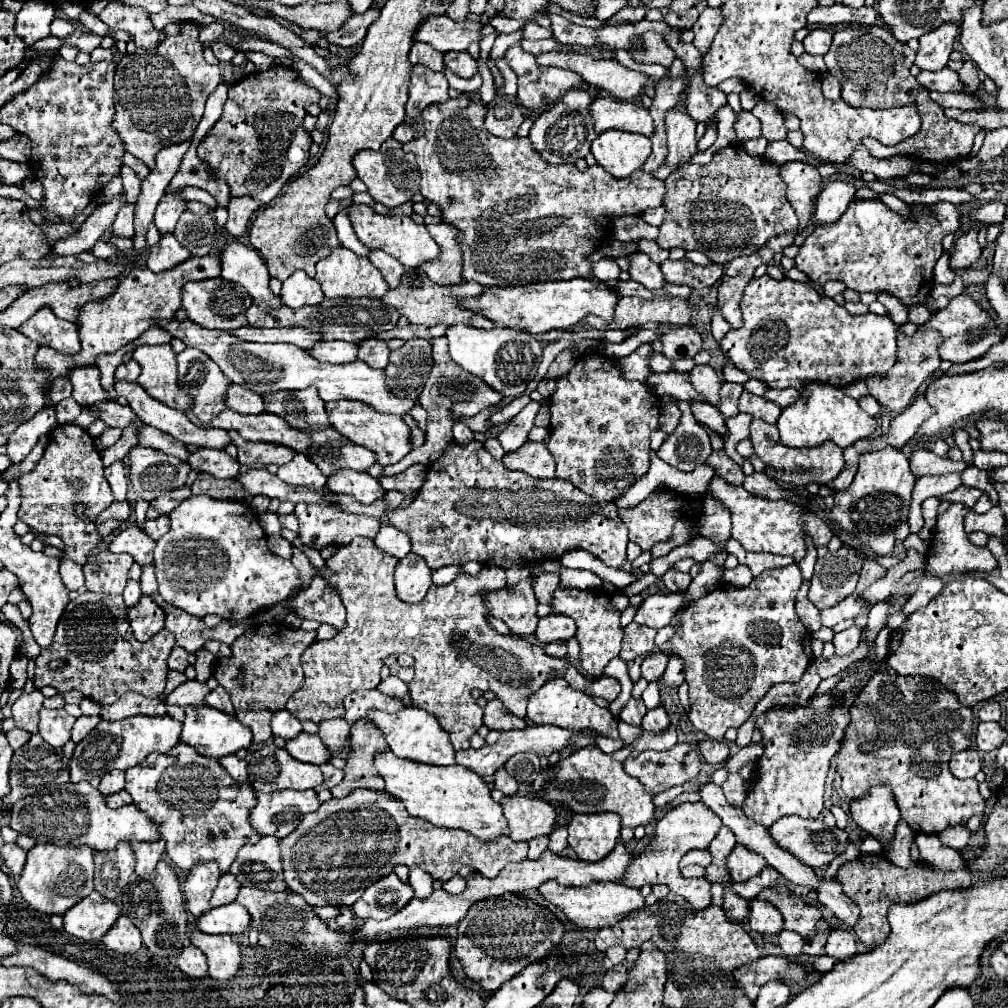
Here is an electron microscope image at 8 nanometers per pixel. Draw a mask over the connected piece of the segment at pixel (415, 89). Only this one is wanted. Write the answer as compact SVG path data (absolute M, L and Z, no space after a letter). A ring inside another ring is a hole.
M416 65L410 81L410 99L406 103L406 117L414 119L416 111L430 103L442 103L448 99L448 81L442 71L430 71L428 67Z

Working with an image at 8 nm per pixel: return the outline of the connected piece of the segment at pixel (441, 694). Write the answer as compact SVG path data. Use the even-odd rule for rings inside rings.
M354 537L354 541L350 545L340 547L338 553L326 561L326 569L312 567L310 559L298 547L294 547L292 563L294 563L294 567L298 567L298 577L300 577L300 587L298 587L298 591L294 591L292 597L296 597L300 591L304 591L310 585L310 579L324 577L326 585L340 595L340 599L346 607L346 627L340 629L334 639L314 641L302 653L304 683L286 703L286 709L298 719L310 719L314 723L320 723L322 719L342 717L344 715L342 699L350 691L356 691L356 689L374 689L378 685L378 677L380 677L384 659L390 655L400 655L400 653L408 653L414 657L415 676L408 684L412 703L438 717L440 725L450 733L454 749L458 749L458 751L470 747L470 737L482 725L482 709L478 707L476 699L470 695L470 691L474 687L492 689L496 693L496 697L504 701L508 711L512 711L516 717L522 717L522 719L526 717L528 695L532 695L536 689L542 687L542 683L546 683L548 679L554 679L554 677L564 677L570 683L570 687L574 687L578 691L586 691L592 697L602 697L606 701L614 701L620 693L618 679L612 679L612 677L586 679L584 675L578 673L578 669L568 659L548 657L542 651L542 647L532 645L518 637L504 637L490 627L484 595L506 587L506 575L504 575L502 567L482 567L478 575L460 573L448 585L432 585L420 603L410 605L410 603L402 603L394 591L392 573L396 567L396 557L390 557L390 555L378 551L368 537Z

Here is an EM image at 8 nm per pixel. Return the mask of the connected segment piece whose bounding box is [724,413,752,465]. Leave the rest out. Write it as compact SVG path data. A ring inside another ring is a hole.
M738 413L736 417L730 417L726 423L728 423L728 429L730 429L730 435L728 439L724 441L724 449L726 453L738 463L742 465L744 457L740 457L736 453L736 445L742 441L742 439L748 439L748 427L750 427L750 421L752 421L752 415L744 415L744 413Z

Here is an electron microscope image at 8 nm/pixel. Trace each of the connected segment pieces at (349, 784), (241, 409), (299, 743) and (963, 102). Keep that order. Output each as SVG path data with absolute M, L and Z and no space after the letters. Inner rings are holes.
M360 719L350 729L350 755L346 759L346 775L340 785L330 789L332 797L344 797L354 789L384 789L382 777L376 773L372 759L378 751L388 751L388 743L368 719Z
M230 385L226 393L226 407L236 413L262 413L264 411L264 399L262 395L242 387L242 385Z
M302 731L302 735L288 739L286 747L284 747L294 759L304 761L304 763L312 763L312 765L322 765L330 759L324 743L320 741L318 735L310 735L306 731Z
M932 91L930 99L934 103L938 103L940 107L958 107L958 109L964 109L964 111L986 109L988 107L986 103L974 103L968 95L962 95L962 93L938 93L938 91Z

